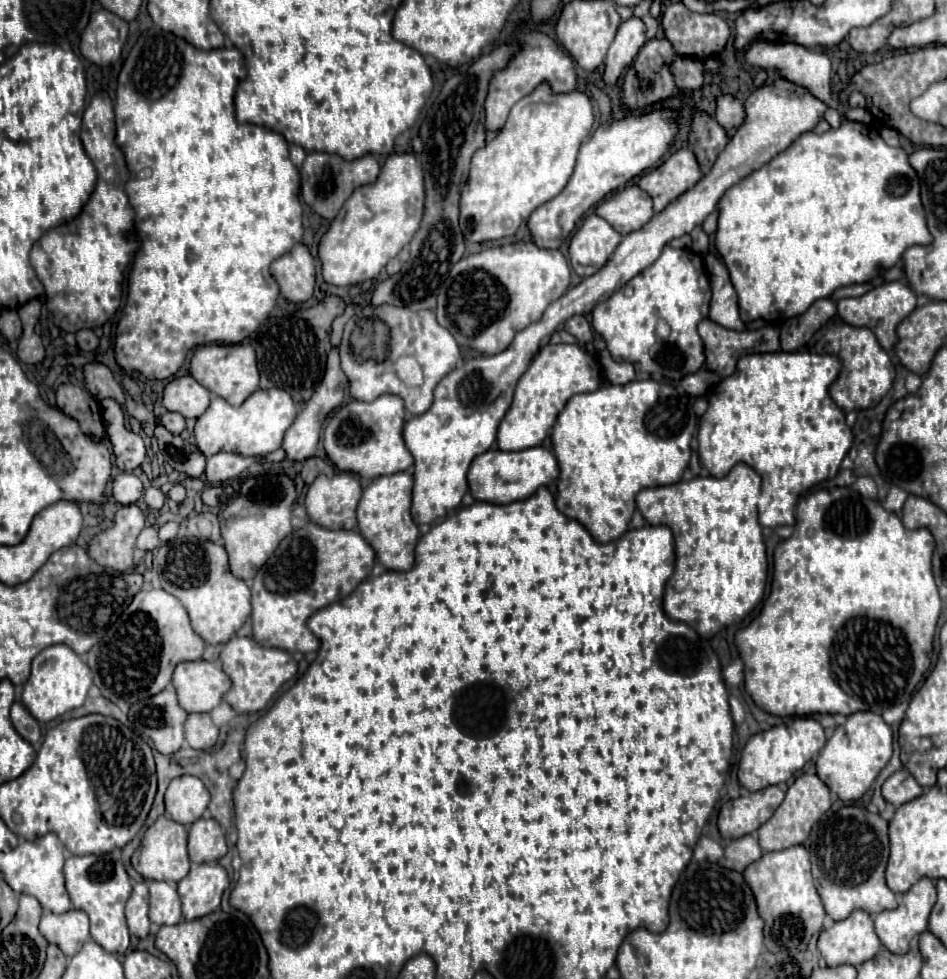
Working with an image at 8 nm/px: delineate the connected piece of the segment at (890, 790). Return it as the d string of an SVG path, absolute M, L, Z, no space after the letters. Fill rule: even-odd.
M906 768L894 772L882 786L882 796L886 798L886 802L894 806L902 806L914 800L916 796L922 796L922 792L924 788L916 782L916 778Z

